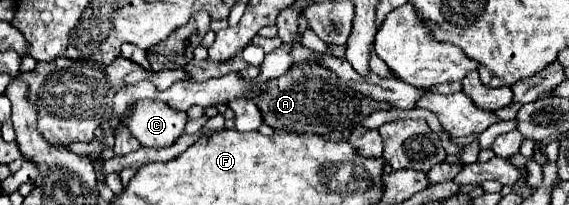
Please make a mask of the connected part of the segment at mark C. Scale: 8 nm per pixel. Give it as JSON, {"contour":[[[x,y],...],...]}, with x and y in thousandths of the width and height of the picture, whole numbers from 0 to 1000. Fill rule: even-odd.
{"contour":[[[241,493],[220,561],[223,629],[251,717],[297,717],[322,649],[329,551],[283,493]]]}

